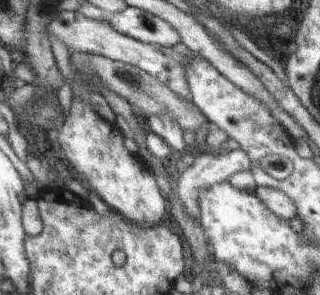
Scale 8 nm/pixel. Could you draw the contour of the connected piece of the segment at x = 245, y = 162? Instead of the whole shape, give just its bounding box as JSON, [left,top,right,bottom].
[175,148,252,220]

